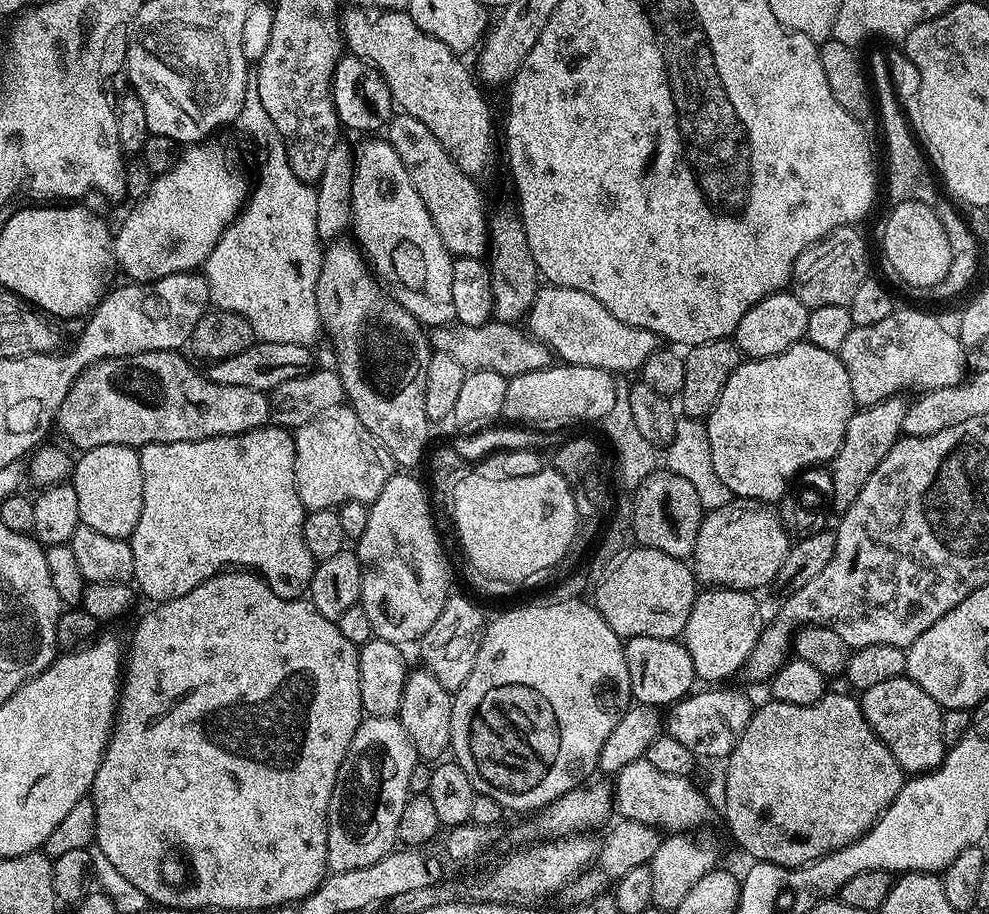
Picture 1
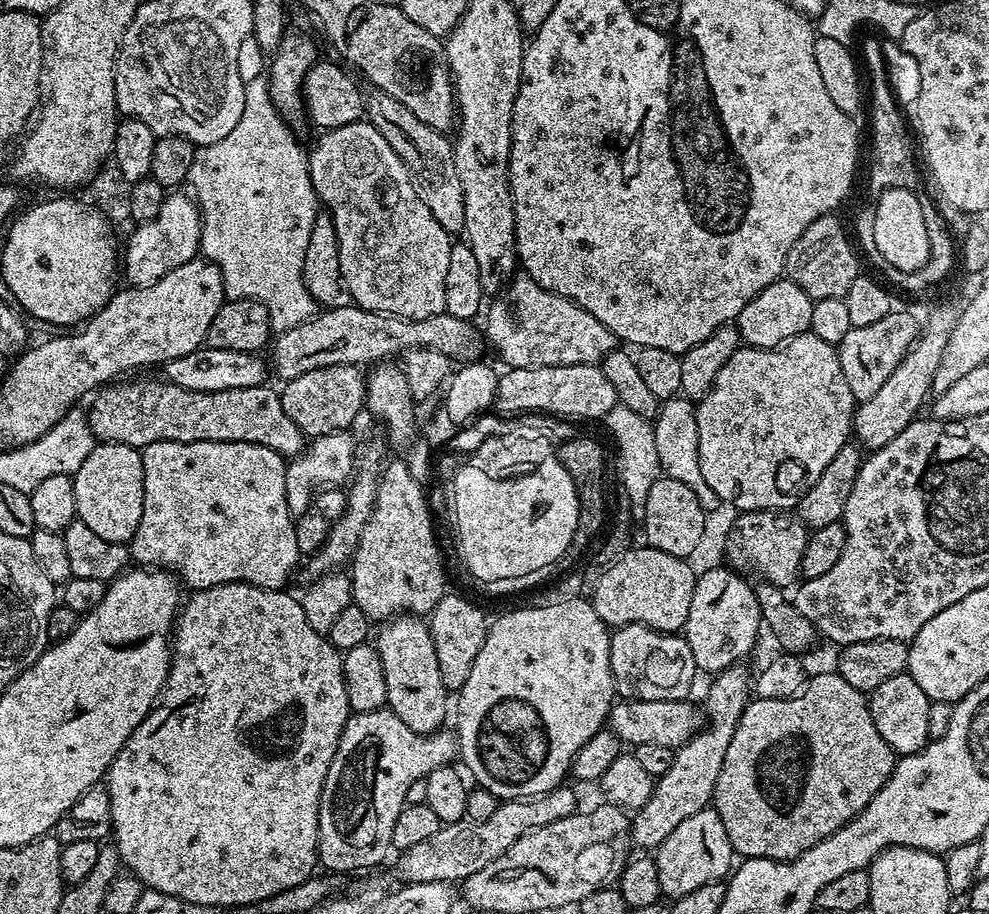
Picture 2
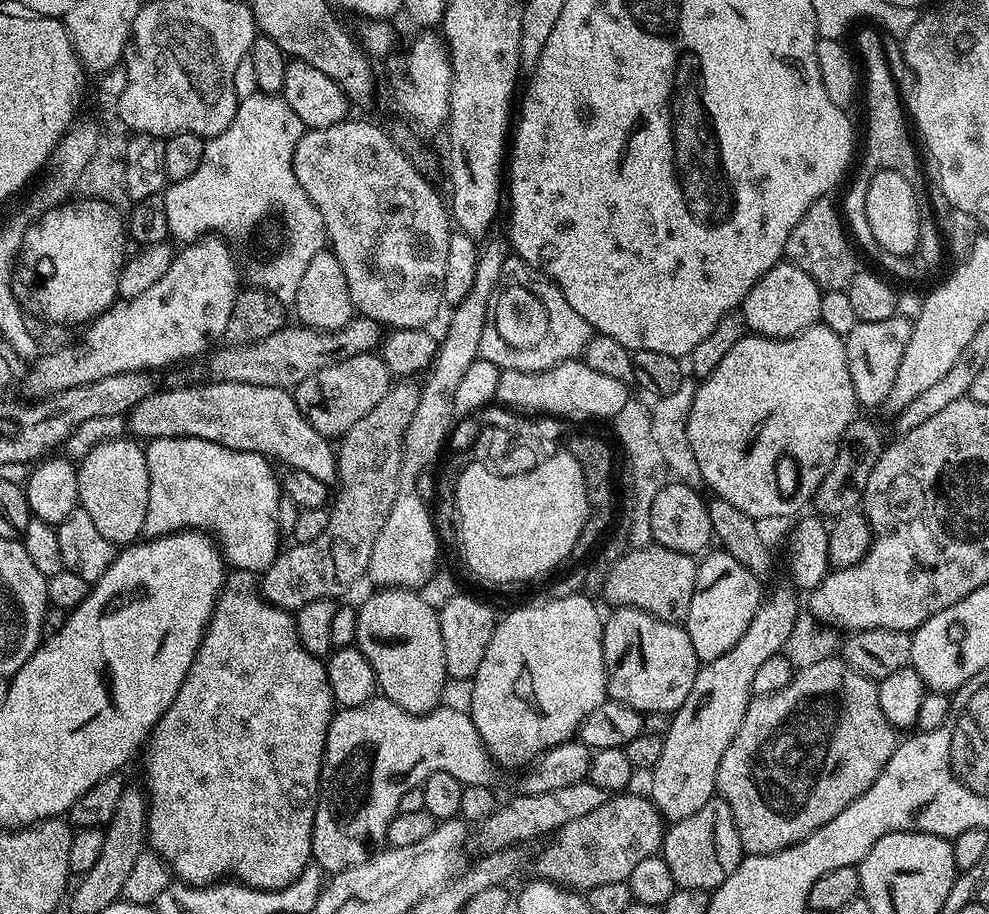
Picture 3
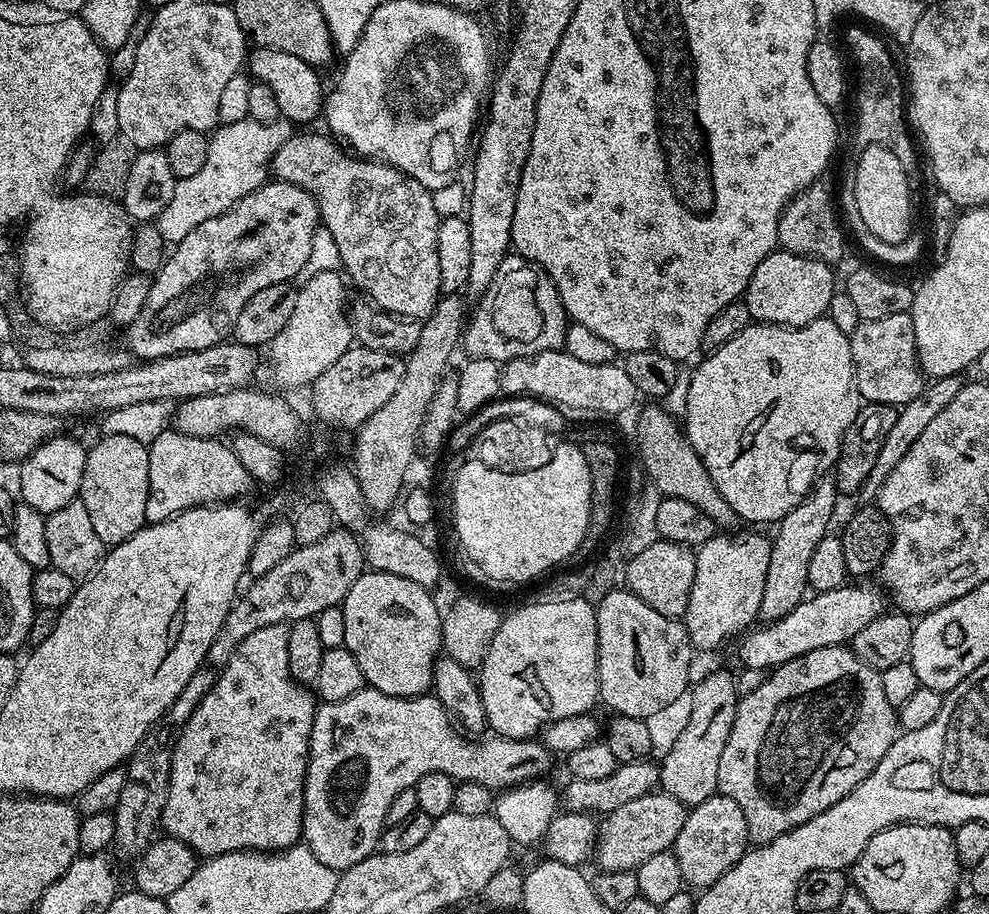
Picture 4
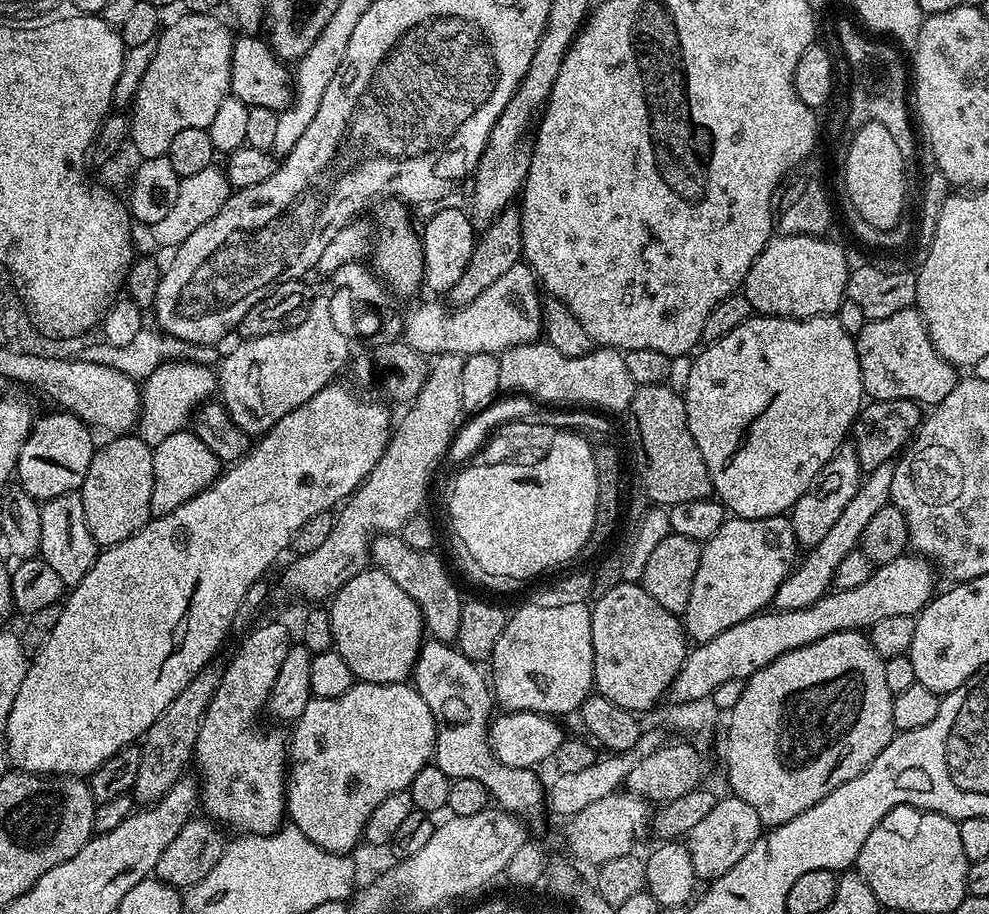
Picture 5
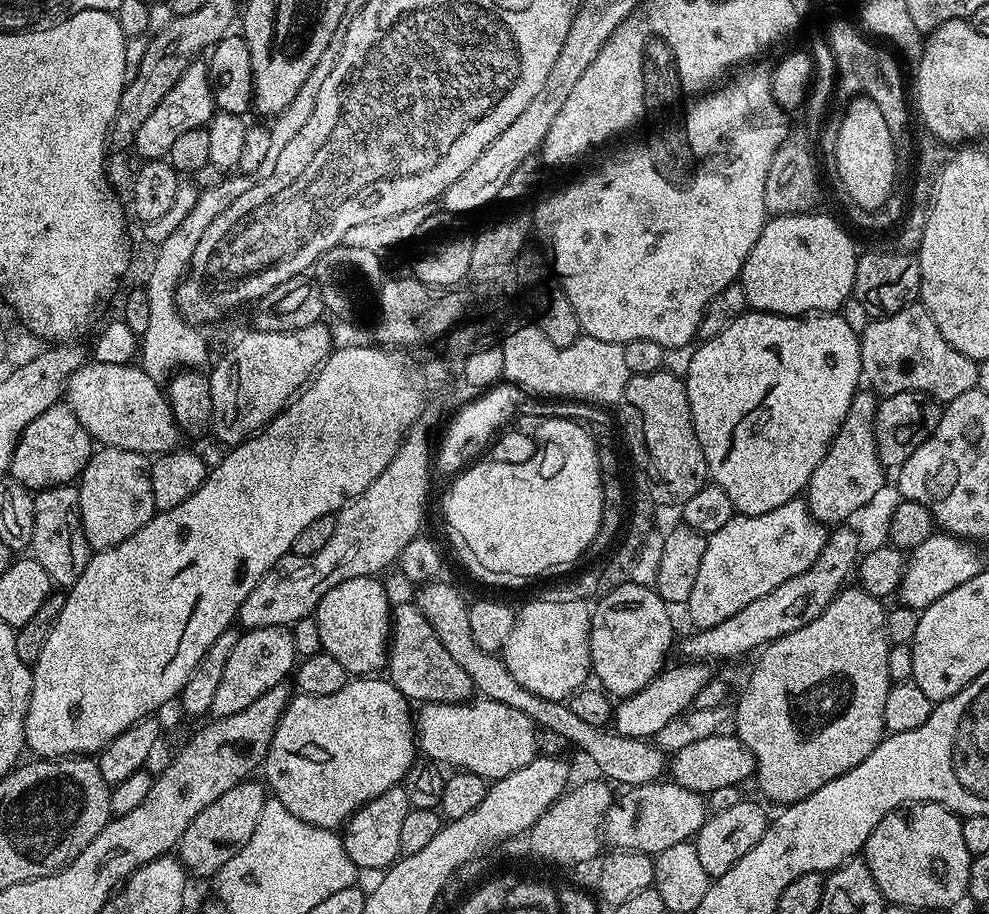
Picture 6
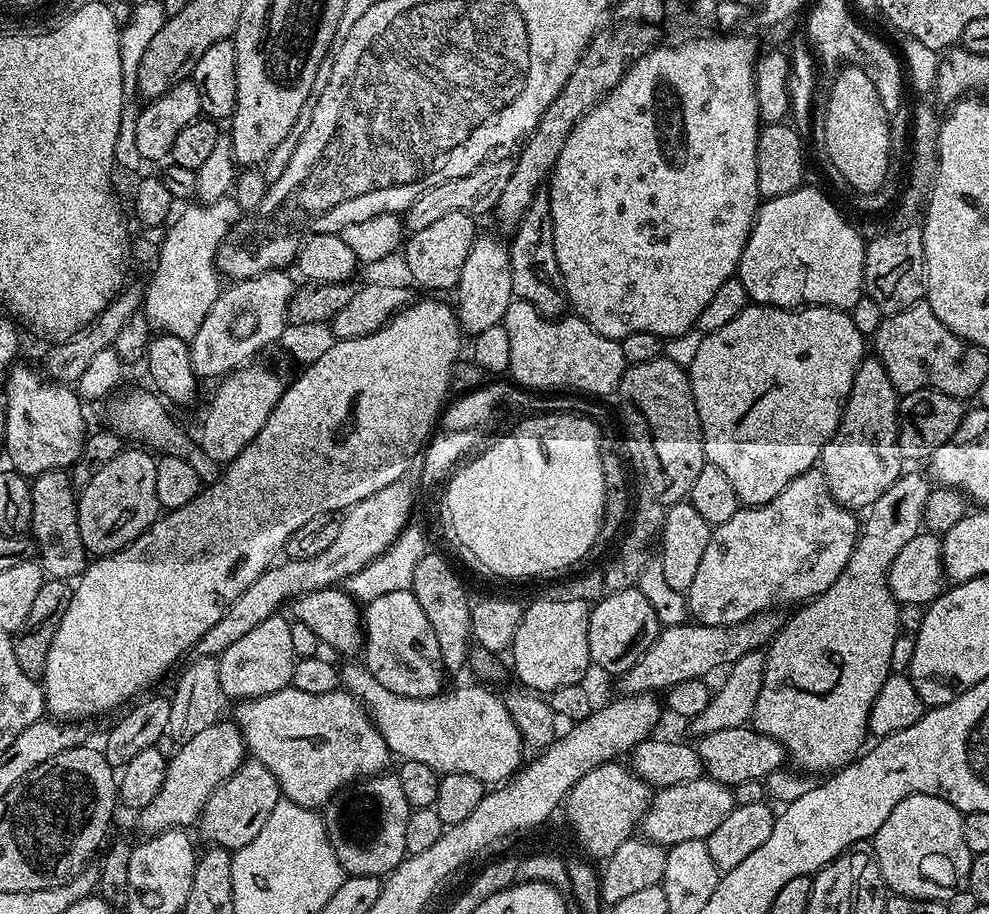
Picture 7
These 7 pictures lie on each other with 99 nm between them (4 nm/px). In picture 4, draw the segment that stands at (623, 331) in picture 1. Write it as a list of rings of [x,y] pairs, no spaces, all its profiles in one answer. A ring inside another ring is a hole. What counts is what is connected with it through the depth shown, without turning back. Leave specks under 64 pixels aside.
[[[509,254],[498,266],[498,274],[490,282],[483,296],[479,297],[476,313],[471,313],[466,327],[462,332],[462,348],[468,351],[471,359],[486,358],[503,362],[513,360],[519,356],[536,356],[540,352],[554,352],[564,347],[566,330],[570,317],[564,311],[562,298],[554,286],[554,282],[543,272],[537,264],[519,254]]]

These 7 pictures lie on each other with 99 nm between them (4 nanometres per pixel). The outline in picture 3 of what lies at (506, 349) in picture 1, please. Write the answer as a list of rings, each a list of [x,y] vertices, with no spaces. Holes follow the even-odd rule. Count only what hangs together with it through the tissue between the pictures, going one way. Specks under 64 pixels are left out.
[[[357,315],[349,324],[333,332],[321,332],[318,328],[285,326],[270,338],[253,344],[228,344],[207,353],[208,372],[213,381],[238,382],[250,386],[270,386],[271,388],[295,389],[310,374],[339,360],[354,358],[363,352],[373,351],[382,339],[381,325],[366,316]]]

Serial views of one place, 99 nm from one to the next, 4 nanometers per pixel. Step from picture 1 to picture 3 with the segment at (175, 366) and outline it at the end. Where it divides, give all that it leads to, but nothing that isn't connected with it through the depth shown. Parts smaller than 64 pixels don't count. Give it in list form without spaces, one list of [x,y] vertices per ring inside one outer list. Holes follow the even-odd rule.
[[[207,382],[197,388],[172,388],[169,392],[157,390],[130,412],[130,428],[137,432],[137,437],[145,436],[145,441],[162,438],[178,438],[179,436],[196,436],[199,440],[209,440],[215,444],[226,446],[239,452],[259,452],[261,456],[273,461],[281,460],[288,470],[302,470],[302,474],[310,474],[318,478],[318,482],[331,485],[336,480],[336,453],[329,437],[324,436],[302,414],[296,405],[295,395],[286,388],[270,386],[250,386],[238,382]]]

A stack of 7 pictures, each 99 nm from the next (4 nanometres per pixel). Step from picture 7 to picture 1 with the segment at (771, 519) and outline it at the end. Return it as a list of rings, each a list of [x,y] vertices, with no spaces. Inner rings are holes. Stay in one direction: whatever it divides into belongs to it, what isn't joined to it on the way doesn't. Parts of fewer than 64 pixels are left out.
[[[713,588],[704,590],[697,595],[694,606],[690,610],[690,618],[686,618],[686,626],[682,633],[684,649],[690,654],[690,662],[694,662],[697,681],[712,680],[708,682],[726,682],[738,668],[747,665],[756,643],[760,640],[762,623],[760,612],[756,609],[756,600],[751,591],[739,592],[733,588]]]

